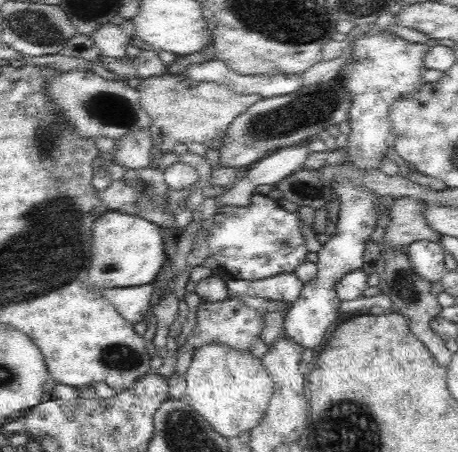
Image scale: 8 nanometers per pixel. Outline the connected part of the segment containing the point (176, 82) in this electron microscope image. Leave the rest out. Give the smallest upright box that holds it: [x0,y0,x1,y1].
[136,74,261,153]

